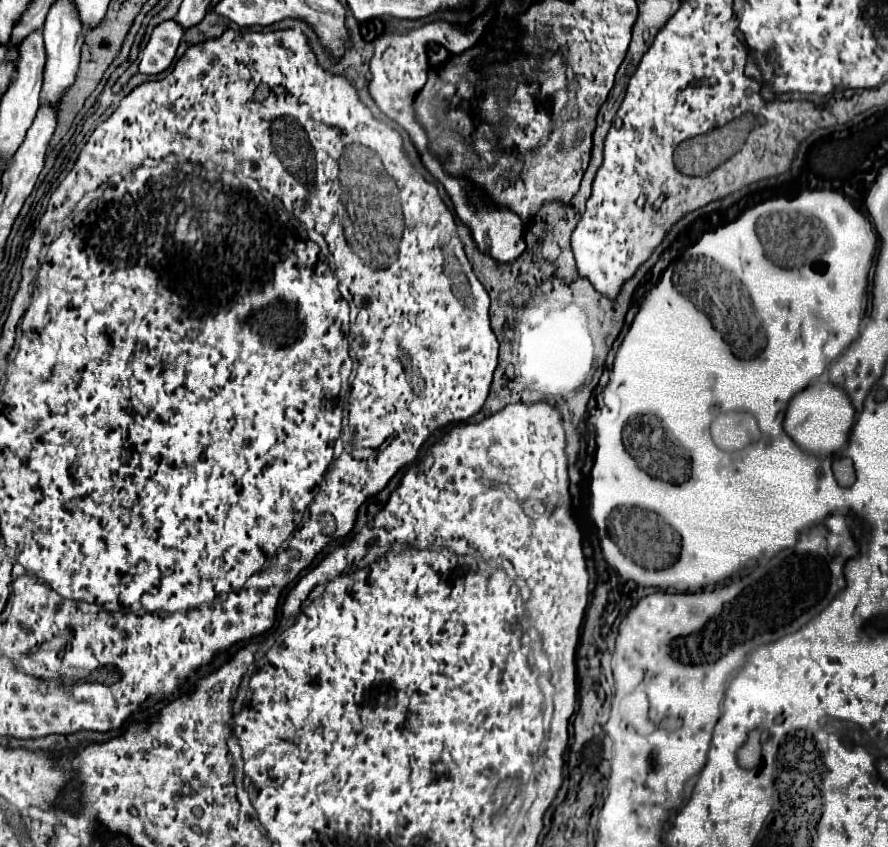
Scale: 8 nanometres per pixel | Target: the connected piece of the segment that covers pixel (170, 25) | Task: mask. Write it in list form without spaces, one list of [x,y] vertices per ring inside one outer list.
[[[164,20],[160,22],[152,34],[150,40],[142,52],[142,60],[140,60],[140,72],[142,74],[158,74],[164,72],[178,50],[180,38],[184,36],[186,30],[182,30],[182,26],[178,26],[176,20]]]

